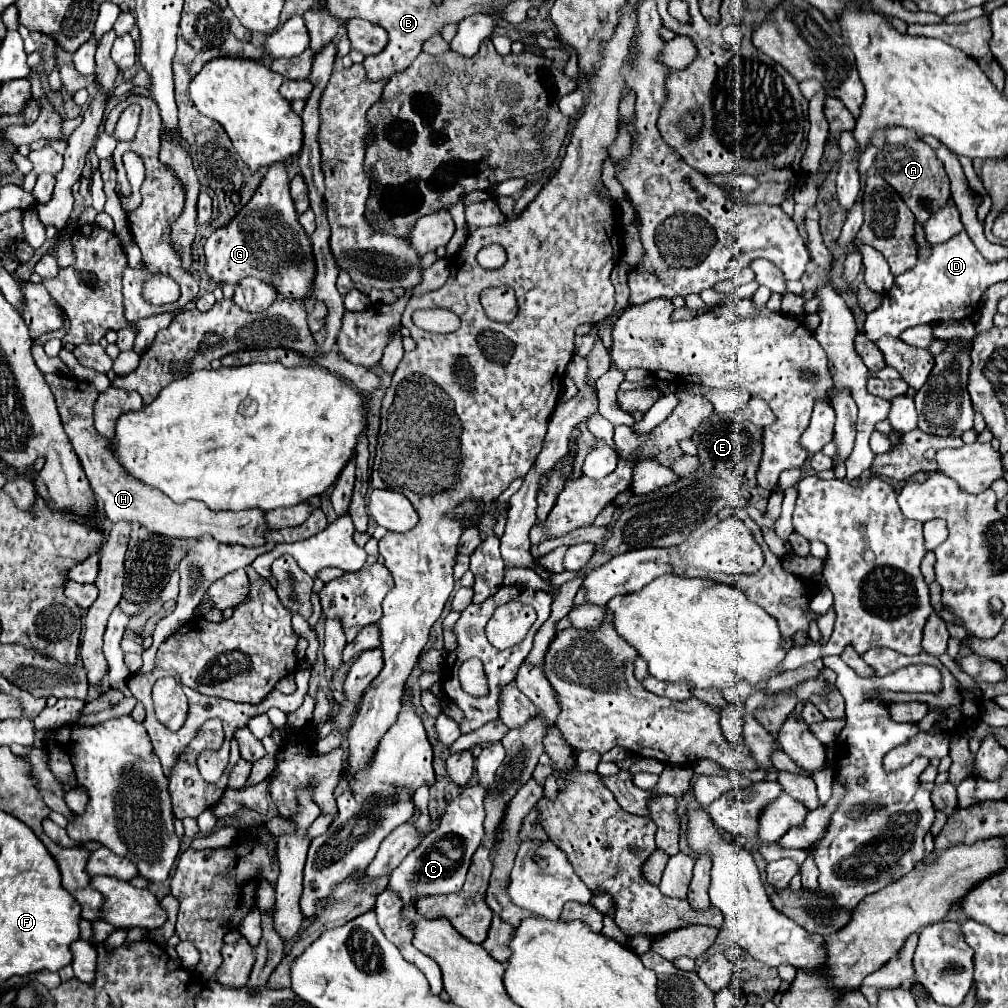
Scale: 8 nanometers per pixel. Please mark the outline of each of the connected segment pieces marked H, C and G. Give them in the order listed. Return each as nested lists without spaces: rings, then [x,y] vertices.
[[[46,374],[46,382],[56,398],[64,432],[86,472],[86,478],[90,482],[92,492],[96,494],[98,504],[102,506],[102,510],[106,512],[110,522],[118,522],[118,520],[138,522],[154,534],[168,536],[168,538],[182,538],[182,540],[184,538],[198,540],[204,534],[210,534],[224,544],[242,544],[242,546],[262,546],[268,540],[274,540],[276,544],[292,544],[298,540],[306,540],[306,536],[314,536],[314,534],[322,532],[322,528],[326,528],[328,522],[320,508],[318,496],[310,500],[314,506],[314,512],[302,526],[282,528],[276,532],[270,532],[266,528],[264,512],[258,508],[242,510],[242,512],[214,512],[214,510],[206,508],[206,504],[202,504],[202,502],[190,500],[190,502],[178,504],[178,502],[166,498],[156,488],[150,488],[148,484],[134,480],[134,476],[130,476],[126,472],[126,468],[122,464],[118,464],[118,458],[114,456],[114,452],[110,452],[108,440],[96,432],[92,408],[94,408],[94,400],[98,398],[98,390],[90,382],[84,382],[74,376],[66,376],[66,374]]]
[[[494,742],[480,752],[480,756],[476,758],[476,770],[478,770],[478,776],[480,776],[480,784],[464,788],[462,794],[456,796],[448,804],[444,816],[440,818],[438,830],[430,832],[426,836],[426,840],[416,850],[412,850],[402,860],[402,864],[392,872],[388,890],[398,892],[404,904],[412,904],[420,896],[450,894],[450,892],[458,892],[462,888],[468,866],[470,866],[470,858],[484,838],[484,826],[482,824],[484,824],[486,788],[494,782],[494,774],[498,770],[498,766],[502,764],[504,756],[506,756],[506,750],[504,750],[502,742]]]
[[[274,164],[258,186],[254,198],[238,216],[224,228],[218,228],[204,246],[206,272],[212,280],[222,284],[236,284],[244,276],[256,276],[278,286],[286,298],[308,298],[314,280],[312,244],[298,222],[294,202],[290,198],[290,184],[286,168],[290,164]]]

